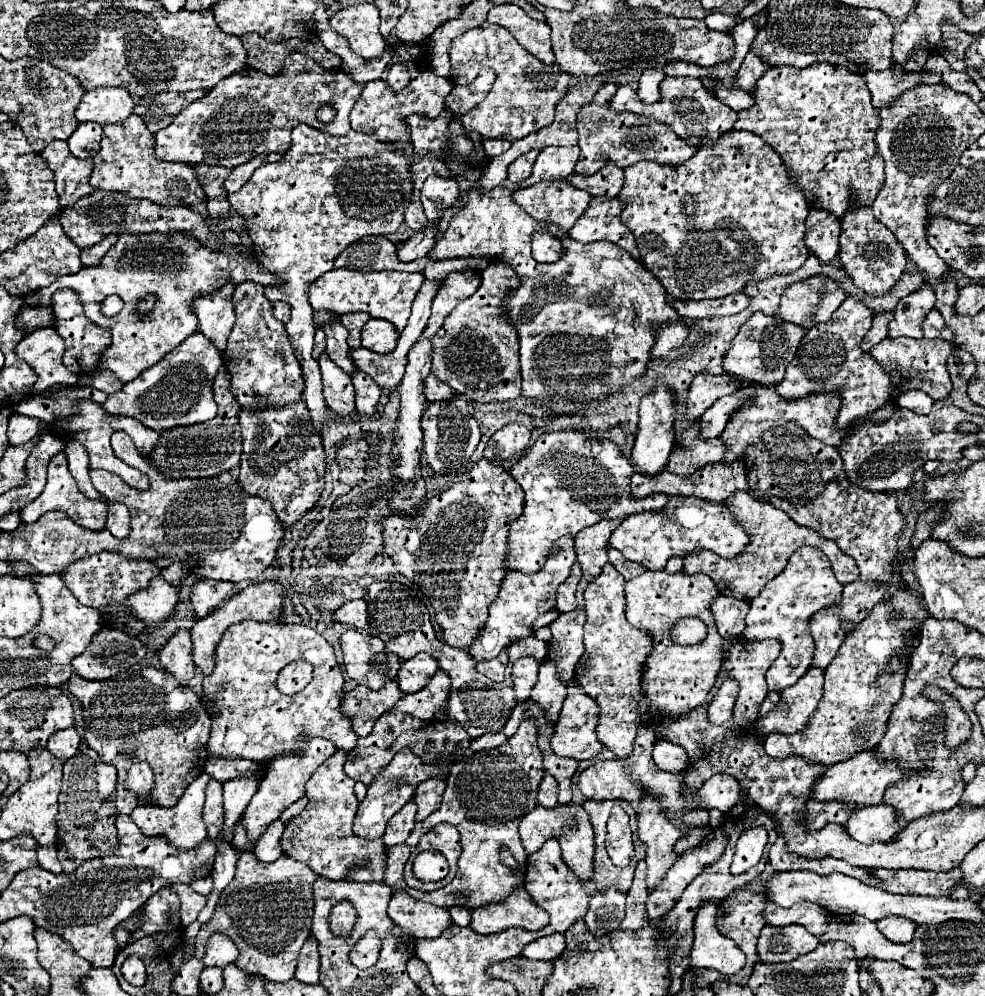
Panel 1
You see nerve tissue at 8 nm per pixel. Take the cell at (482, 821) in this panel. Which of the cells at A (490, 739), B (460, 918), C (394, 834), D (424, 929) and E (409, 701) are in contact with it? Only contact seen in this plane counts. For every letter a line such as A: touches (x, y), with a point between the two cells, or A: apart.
A: touches (490, 748)
B: touches (460, 905)
C: touches (404, 840)
D: touches (420, 899)
E: apart

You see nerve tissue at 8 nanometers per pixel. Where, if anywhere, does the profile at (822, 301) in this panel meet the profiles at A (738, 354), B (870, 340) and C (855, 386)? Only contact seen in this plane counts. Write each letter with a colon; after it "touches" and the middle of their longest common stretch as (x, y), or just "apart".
A: touches (790, 323)
B: apart
C: touches (831, 315)

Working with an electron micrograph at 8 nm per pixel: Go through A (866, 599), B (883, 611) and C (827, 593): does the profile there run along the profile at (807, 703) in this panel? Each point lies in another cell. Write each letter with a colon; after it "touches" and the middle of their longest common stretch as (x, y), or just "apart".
A: touches (817, 668)
B: touches (809, 719)
C: touches (797, 680)

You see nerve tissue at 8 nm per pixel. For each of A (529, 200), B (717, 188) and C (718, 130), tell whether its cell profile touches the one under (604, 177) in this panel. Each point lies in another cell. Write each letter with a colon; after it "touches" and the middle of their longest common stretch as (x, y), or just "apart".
A: touches (577, 187)
B: touches (622, 182)
C: apart

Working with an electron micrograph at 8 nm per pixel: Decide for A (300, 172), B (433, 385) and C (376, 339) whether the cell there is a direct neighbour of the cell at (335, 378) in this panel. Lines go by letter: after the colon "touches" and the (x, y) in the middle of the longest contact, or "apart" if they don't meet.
A: touches (322, 387)
B: apart
C: apart

